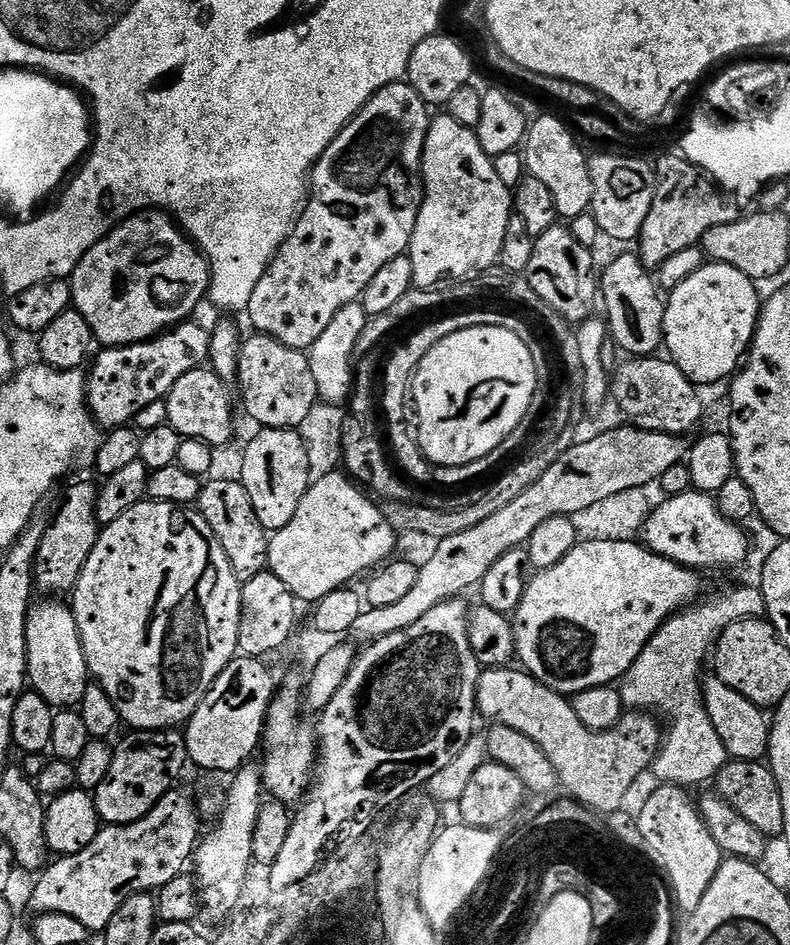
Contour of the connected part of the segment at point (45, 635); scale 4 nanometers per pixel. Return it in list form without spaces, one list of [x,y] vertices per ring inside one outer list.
[[[44,598],[44,600],[39,604],[39,602],[33,603],[28,610],[28,625],[26,626],[26,650],[28,651],[28,678],[31,687],[44,699],[47,704],[51,704],[53,709],[56,710],[68,710],[73,706],[79,705],[80,701],[84,699],[84,691],[88,689],[90,683],[90,673],[88,670],[88,663],[86,662],[86,654],[82,650],[82,638],[78,634],[78,622],[74,618],[71,607],[67,603],[64,604],[63,599],[60,598]]]

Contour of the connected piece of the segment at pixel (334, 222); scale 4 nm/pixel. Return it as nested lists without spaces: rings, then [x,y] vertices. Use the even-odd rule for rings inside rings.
[[[397,82],[386,86],[381,92],[375,92],[370,98],[370,102],[366,102],[366,106],[362,106],[359,114],[344,127],[334,138],[334,142],[330,142],[330,146],[320,156],[320,160],[312,168],[310,177],[310,195],[307,204],[304,205],[304,213],[300,216],[300,220],[294,226],[294,230],[290,234],[290,238],[286,238],[284,245],[278,250],[278,254],[270,262],[270,266],[266,270],[266,274],[262,274],[262,282],[258,282],[258,286],[254,289],[254,294],[250,297],[246,309],[246,317],[253,324],[257,333],[272,336],[278,342],[282,342],[291,348],[307,350],[314,346],[314,342],[318,342],[326,330],[326,326],[330,326],[330,322],[334,318],[334,314],[338,314],[338,310],[342,310],[342,306],[350,306],[357,303],[363,297],[366,286],[370,286],[370,281],[374,279],[374,274],[378,274],[378,270],[382,270],[382,266],[386,266],[386,262],[390,262],[394,258],[405,255],[407,253],[412,235],[414,234],[414,226],[418,222],[418,214],[420,207],[424,201],[424,178],[422,169],[424,166],[424,147],[426,146],[426,134],[431,126],[433,117],[428,116],[430,106],[418,94],[418,90],[414,90],[412,85],[407,82]]]

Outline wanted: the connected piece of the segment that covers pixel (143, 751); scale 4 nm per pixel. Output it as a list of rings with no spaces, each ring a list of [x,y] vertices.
[[[136,730],[115,745],[110,774],[94,790],[96,809],[105,825],[138,822],[165,796],[173,791],[176,779],[189,763],[184,733],[180,730]]]

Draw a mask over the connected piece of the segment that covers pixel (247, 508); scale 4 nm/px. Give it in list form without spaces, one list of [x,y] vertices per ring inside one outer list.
[[[239,479],[212,480],[201,487],[198,511],[206,522],[210,522],[210,530],[222,542],[222,550],[226,550],[226,558],[230,558],[230,566],[241,578],[257,576],[268,567],[268,529],[258,522],[258,514],[254,514],[254,502],[250,502],[250,494],[246,494]]]

